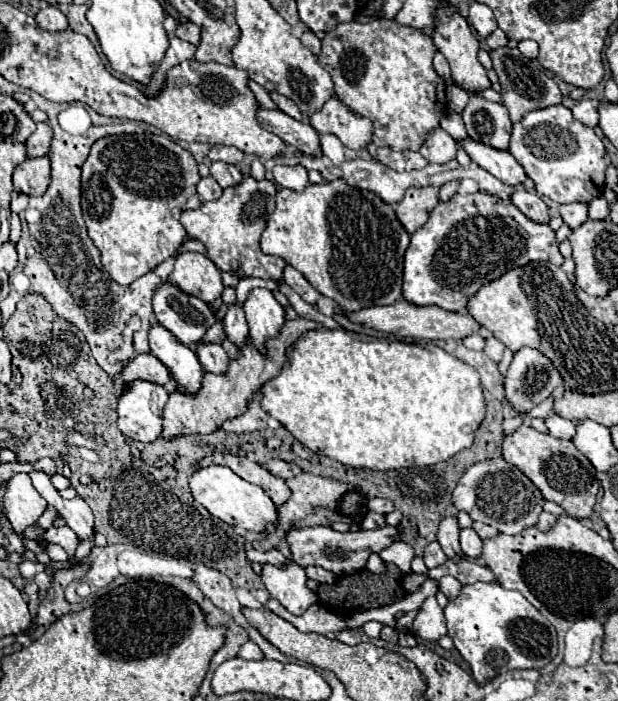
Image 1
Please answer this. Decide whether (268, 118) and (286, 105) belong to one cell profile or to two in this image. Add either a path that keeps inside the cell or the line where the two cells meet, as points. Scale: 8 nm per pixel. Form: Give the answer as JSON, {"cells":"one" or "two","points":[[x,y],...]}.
{"cells":"two","points":[[277,108],[283,111],[283,113],[289,115],[289,117],[293,117],[293,119],[296,119],[297,121],[304,122],[306,120]]}

